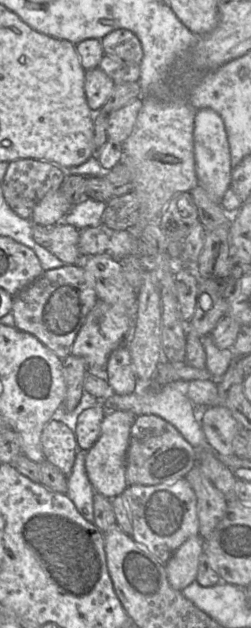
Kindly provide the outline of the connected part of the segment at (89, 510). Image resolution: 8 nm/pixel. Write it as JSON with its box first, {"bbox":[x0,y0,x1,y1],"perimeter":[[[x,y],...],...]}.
{"bbox":[66,451,95,522],"perimeter":[[[78,451],[72,471],[68,477],[66,496],[76,506],[78,512],[89,522],[94,522],[93,497],[95,490],[87,476],[85,469],[85,454]]]}

